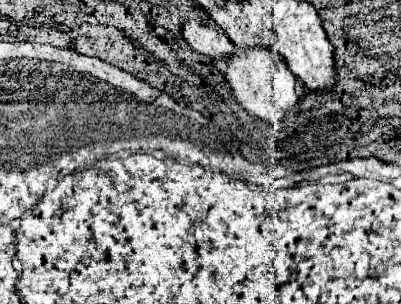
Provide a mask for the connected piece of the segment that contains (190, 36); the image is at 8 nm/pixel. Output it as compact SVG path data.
M187 20L181 30L183 38L193 50L199 50L201 54L209 56L211 60L225 58L233 54L235 46L227 38L227 34L213 22L213 24L201 24L199 20Z

